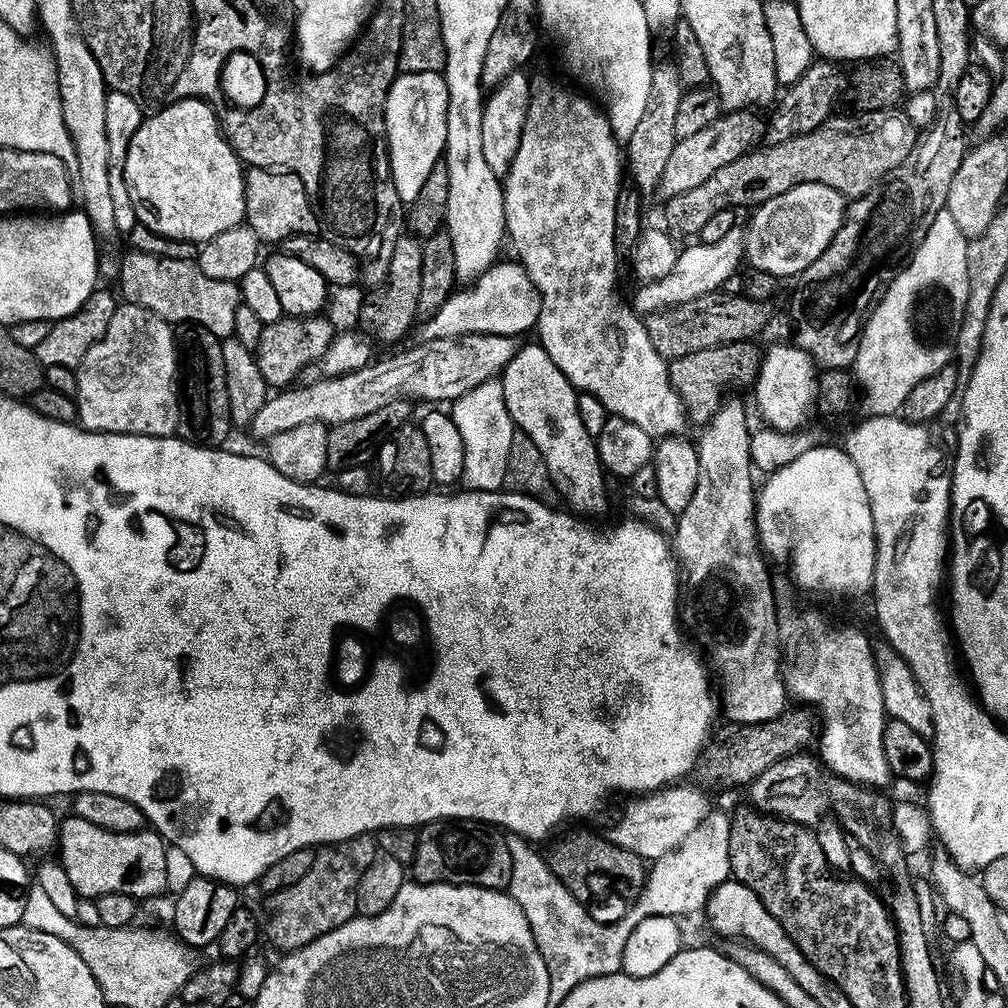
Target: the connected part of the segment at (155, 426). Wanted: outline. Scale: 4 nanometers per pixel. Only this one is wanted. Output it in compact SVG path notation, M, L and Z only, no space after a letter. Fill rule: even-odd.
M121 303L110 321L110 330L86 354L76 372L78 378L78 424L86 432L119 436L176 436L180 421L176 333L173 325L137 305Z

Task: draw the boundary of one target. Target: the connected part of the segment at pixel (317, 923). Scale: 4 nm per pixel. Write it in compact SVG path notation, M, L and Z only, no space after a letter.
M371 835L321 847L316 852L314 867L306 878L302 878L302 882L290 886L290 890L267 897L268 905L264 908L268 915L266 940L268 936L274 947L281 948L281 953L291 954L357 919L358 886L362 882L362 874L370 870L377 855L378 844Z

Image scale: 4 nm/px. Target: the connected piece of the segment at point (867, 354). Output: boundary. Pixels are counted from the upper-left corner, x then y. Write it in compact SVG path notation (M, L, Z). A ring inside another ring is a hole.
M947 210L938 214L906 267L891 281L882 299L871 309L860 338L854 376L863 395L864 392L868 395L868 408L872 416L896 416L918 382L926 382L926 378L938 374L947 364L956 360L956 344L960 340L966 302L970 302L969 243L968 237L962 234L962 230L958 230L954 214Z

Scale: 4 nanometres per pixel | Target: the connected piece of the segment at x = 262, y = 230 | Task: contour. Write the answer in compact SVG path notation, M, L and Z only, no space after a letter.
M248 168L246 186L246 224L265 245L283 245L295 236L320 236L322 221L302 186L302 178L270 168Z

